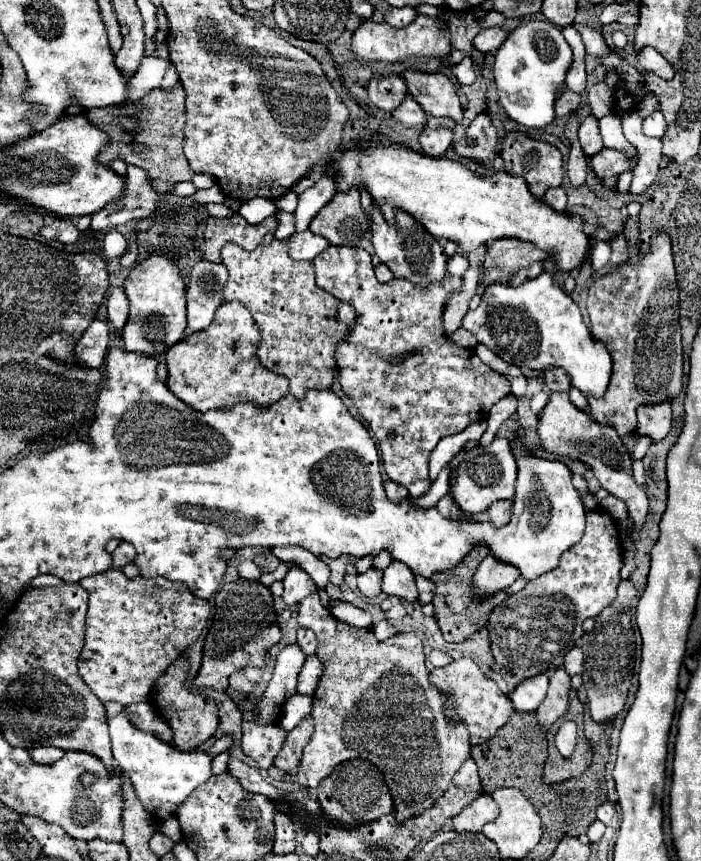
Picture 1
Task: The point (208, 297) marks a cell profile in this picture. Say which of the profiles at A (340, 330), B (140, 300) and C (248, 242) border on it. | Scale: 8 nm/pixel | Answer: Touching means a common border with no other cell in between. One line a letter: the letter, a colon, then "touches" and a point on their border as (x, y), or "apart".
A: touches (226, 280)
B: touches (185, 307)
C: touches (211, 261)

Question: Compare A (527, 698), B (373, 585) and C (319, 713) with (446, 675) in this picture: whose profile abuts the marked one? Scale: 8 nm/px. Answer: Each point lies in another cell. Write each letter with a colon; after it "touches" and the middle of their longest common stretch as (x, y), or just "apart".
A: touches (511, 701)
B: apart
C: touches (446, 707)

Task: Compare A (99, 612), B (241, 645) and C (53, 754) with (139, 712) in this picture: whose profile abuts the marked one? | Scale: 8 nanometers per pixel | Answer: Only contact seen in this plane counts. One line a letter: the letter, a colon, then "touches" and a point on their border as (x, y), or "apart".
A: touches (137, 702)
B: apart
C: apart

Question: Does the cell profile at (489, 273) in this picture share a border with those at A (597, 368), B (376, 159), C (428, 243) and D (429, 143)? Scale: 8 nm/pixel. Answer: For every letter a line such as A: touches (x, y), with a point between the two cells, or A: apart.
A: touches (498, 283)
B: touches (522, 241)
C: apart
D: apart

